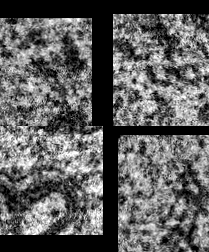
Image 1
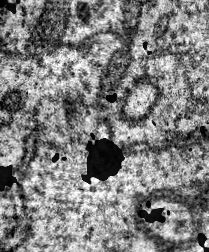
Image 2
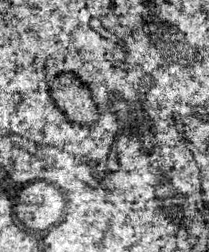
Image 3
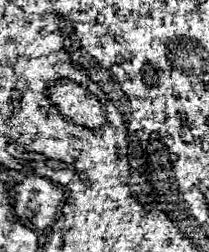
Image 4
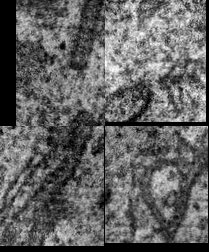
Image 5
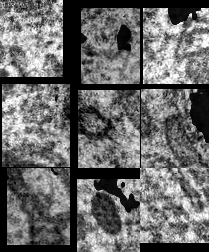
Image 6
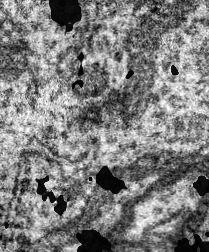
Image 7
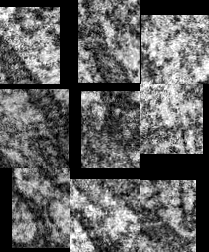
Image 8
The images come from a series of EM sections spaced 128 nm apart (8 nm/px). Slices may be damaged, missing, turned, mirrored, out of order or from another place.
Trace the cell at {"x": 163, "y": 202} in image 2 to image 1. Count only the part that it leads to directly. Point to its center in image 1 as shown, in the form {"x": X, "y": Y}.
{"x": 48, "y": 212}

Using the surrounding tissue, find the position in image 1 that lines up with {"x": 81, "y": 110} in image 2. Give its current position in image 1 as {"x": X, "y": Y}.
{"x": 139, "y": 118}

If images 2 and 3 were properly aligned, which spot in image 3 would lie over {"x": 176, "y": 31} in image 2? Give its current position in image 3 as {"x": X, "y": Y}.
{"x": 27, "y": 31}

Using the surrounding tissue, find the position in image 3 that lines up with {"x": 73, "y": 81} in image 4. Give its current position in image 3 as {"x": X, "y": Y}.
{"x": 75, "y": 81}

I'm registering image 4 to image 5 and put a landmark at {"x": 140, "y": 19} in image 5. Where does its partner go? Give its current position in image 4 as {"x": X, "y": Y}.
{"x": 66, "y": 24}

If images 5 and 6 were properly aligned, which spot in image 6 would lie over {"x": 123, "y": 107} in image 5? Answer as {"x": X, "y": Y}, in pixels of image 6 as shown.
{"x": 87, "y": 115}

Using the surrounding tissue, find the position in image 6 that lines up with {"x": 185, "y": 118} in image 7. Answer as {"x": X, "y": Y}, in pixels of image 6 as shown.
{"x": 23, "y": 116}

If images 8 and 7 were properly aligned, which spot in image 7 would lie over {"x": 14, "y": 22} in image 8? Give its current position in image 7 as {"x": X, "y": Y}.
{"x": 185, "y": 17}

